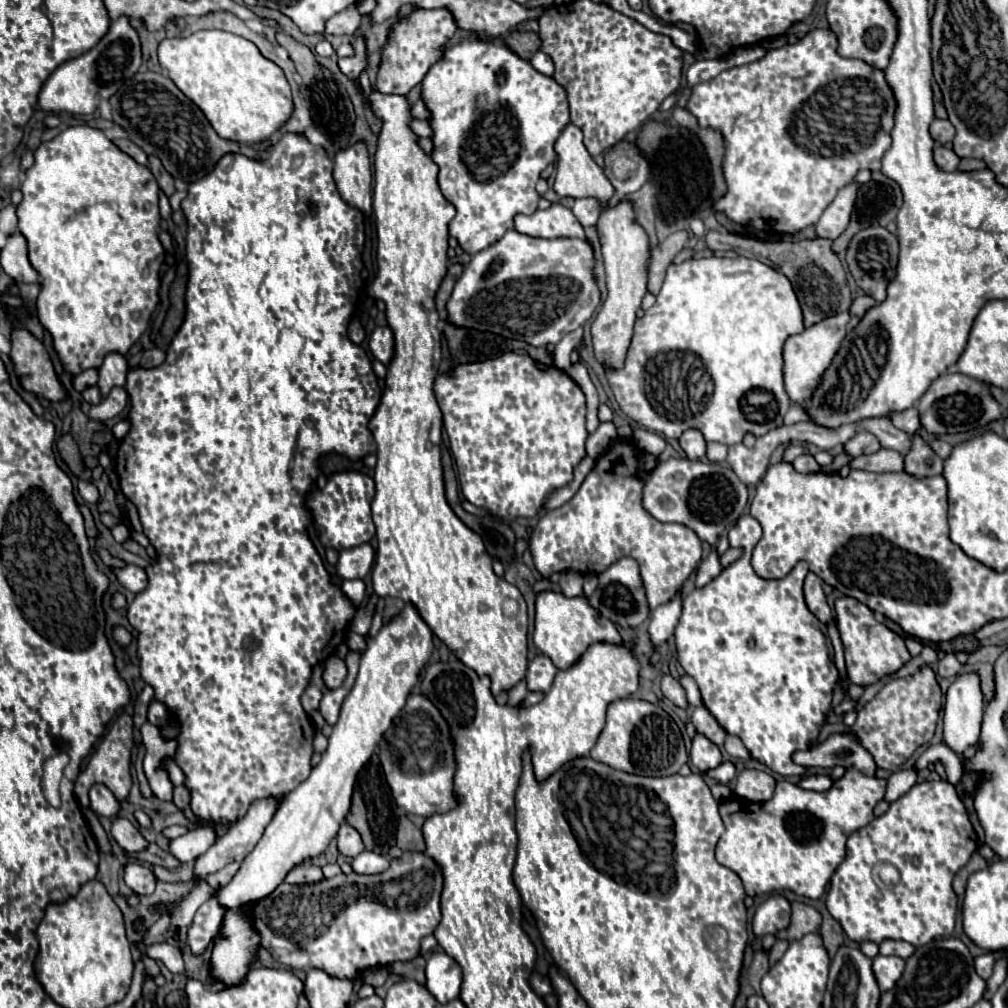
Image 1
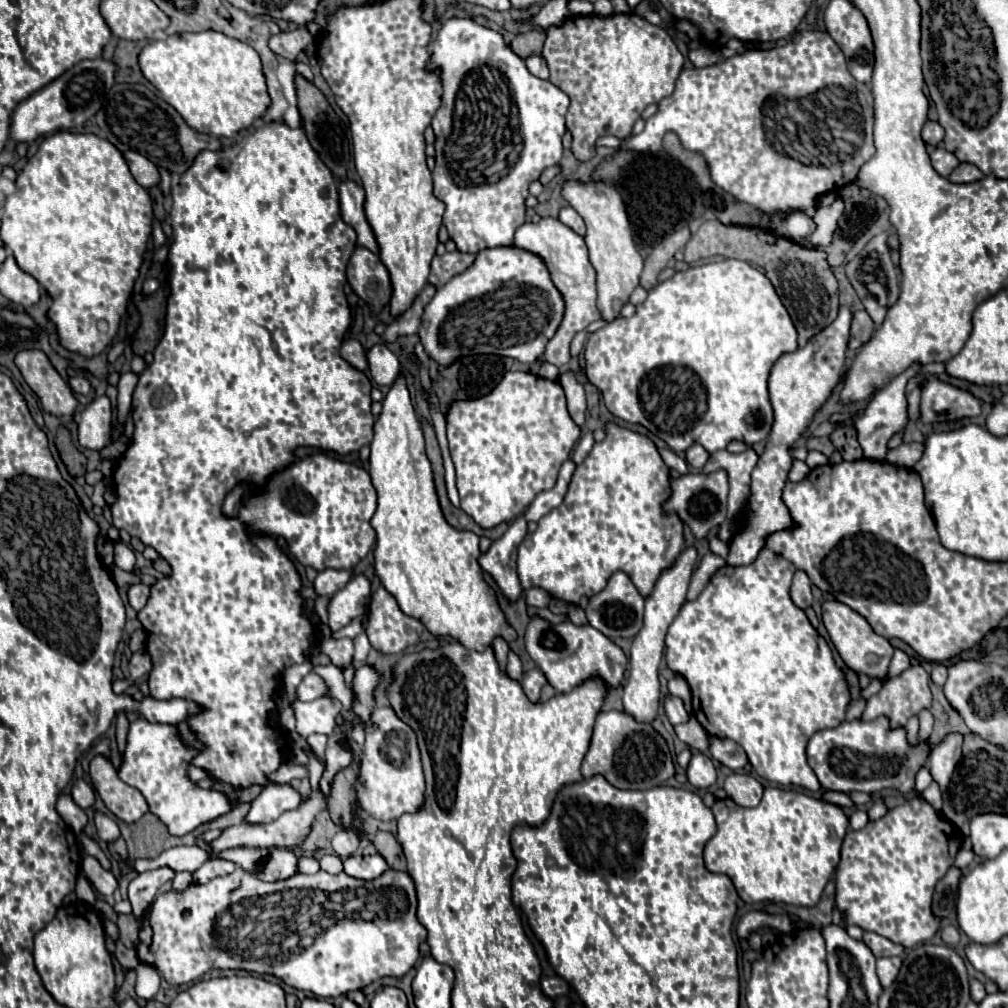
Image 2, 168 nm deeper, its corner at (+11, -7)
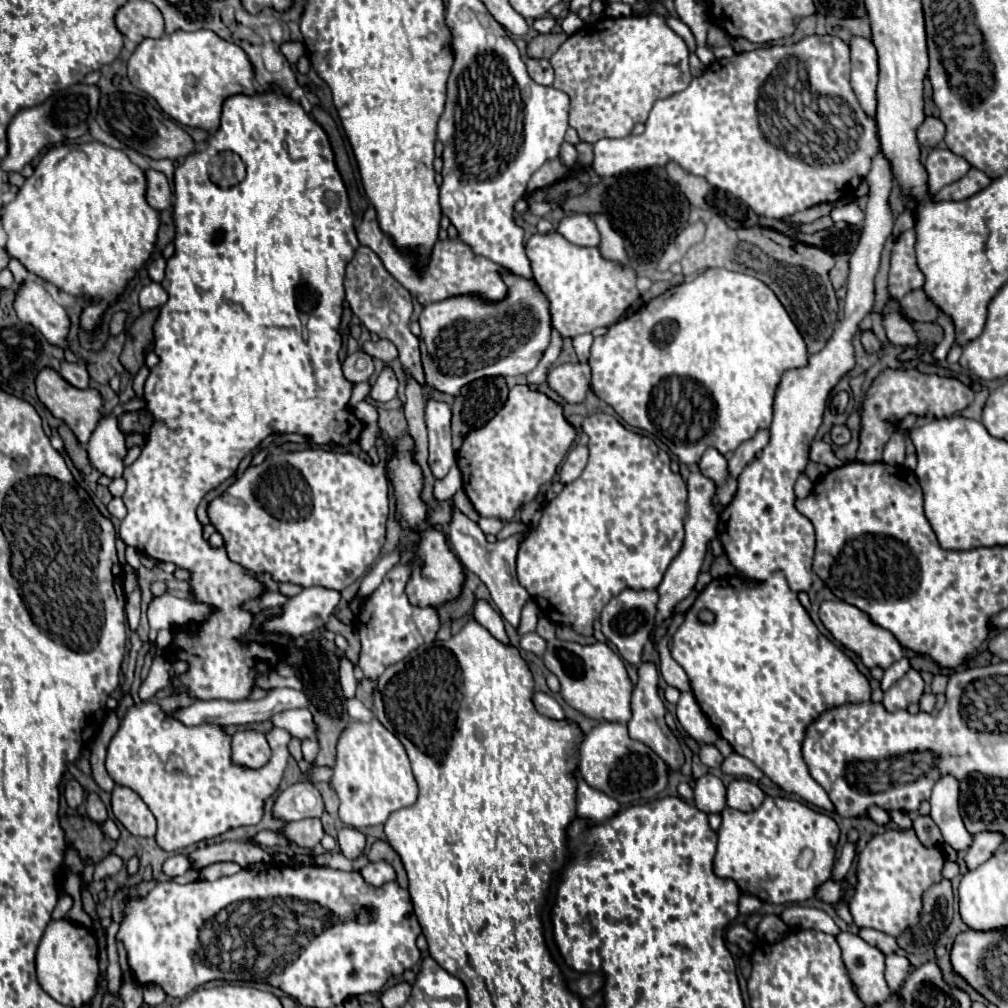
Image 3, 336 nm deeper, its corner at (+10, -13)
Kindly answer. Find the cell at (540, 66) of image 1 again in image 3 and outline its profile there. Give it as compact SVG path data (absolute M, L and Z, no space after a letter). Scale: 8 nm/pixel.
M528 58L528 60L526 60L526 66L528 66L528 74L532 76L534 82L544 84L544 86L550 86L550 84L552 84L552 80L554 80L554 70L552 70L552 66L550 66L548 60Z

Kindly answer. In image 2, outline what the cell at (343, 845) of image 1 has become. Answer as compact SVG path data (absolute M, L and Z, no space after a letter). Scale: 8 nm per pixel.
M343 830L343 832L337 832L333 836L333 850L341 856L341 858L349 858L357 852L359 848L359 836L351 830Z

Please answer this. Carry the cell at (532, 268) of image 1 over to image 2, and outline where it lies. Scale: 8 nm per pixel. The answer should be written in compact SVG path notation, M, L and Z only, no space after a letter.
M515 246L489 248L477 254L473 266L457 274L457 278L451 278L443 288L435 292L433 300L425 306L417 334L421 338L425 354L443 368L453 366L453 362L457 362L457 358L465 354L501 354L515 358L523 364L533 364L543 356L547 342L557 332L563 318L563 310L563 298L553 286L547 266L539 256Z

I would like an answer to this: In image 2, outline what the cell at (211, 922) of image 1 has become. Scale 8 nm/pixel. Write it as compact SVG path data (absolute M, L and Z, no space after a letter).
M237 868L235 872L227 874L227 876L217 876L213 880L209 880L207 884L197 884L197 882L191 882L183 892L177 892L177 890L169 890L169 892L163 892L155 898L155 902L149 906L147 914L143 916L141 920L141 928L139 928L139 944L137 944L137 958L139 962L143 964L149 964L153 968L157 968L161 972L161 976L171 984L171 986L183 986L183 984L189 984L189 982L195 982L199 980L207 970L211 968L233 968L233 970L247 970L247 972L257 972L257 974L273 974L275 978L283 980L287 986L293 986L297 990L303 990L315 998L337 998L341 994L347 994L351 990L361 990L365 986L369 986L371 982L379 980L379 978L385 978L385 976L395 976L395 978L401 978L403 974L407 974L417 958L419 958L419 944L425 940L427 936L427 930L425 926L417 920L415 916L415 910L417 910L417 898L415 898L415 886L413 886L413 880L407 872L399 872L399 870L387 870L383 876L379 876L377 880L369 882L367 884L367 890L369 890L369 896L375 896L375 918L369 920L369 918L351 918L355 916L353 908L349 906L351 900L345 900L345 896L331 896L333 892L343 892L345 894L345 882L339 882L339 880L347 880L345 872L333 876L333 874L327 874L323 870L319 870L317 874L313 876L307 876L307 874L293 874L293 878L287 878L287 880L279 880L279 882L261 882L257 876L245 872L243 868Z

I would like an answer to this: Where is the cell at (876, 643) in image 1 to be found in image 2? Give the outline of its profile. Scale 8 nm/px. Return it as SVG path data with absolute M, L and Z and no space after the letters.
M827 600L823 602L823 624L831 636L831 642L835 644L841 658L851 670L855 670L857 674L867 674L871 678L883 678L887 674L893 656L893 646L883 636L875 634L861 614L857 614L855 610L837 600Z

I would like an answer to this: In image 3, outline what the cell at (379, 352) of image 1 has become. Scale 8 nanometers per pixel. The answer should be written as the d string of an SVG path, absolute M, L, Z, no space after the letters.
M384 366L372 386L370 398L376 402L388 402L396 396L396 390L398 390L398 378L390 366Z

